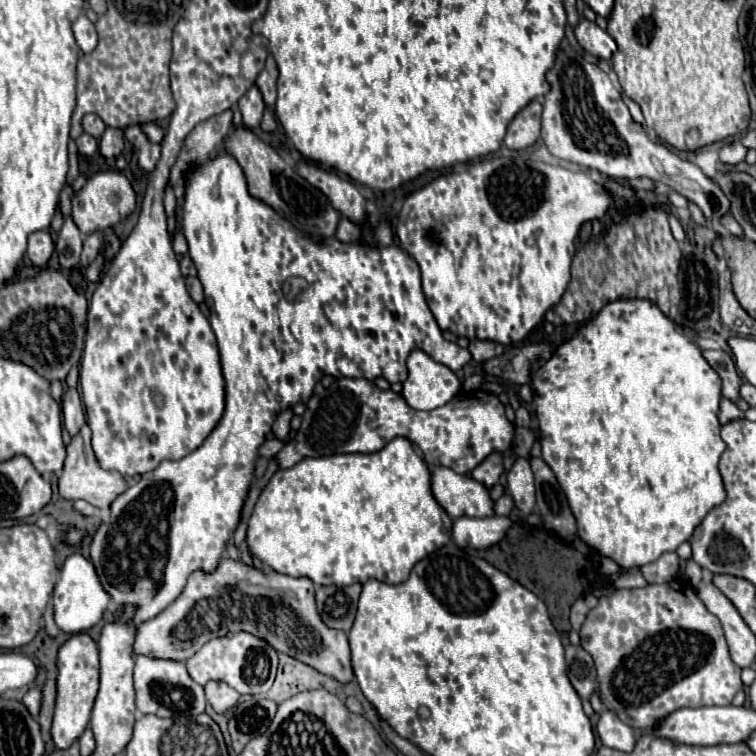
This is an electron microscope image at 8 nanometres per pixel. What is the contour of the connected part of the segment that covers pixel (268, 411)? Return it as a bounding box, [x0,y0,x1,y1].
[91,154,471,624]

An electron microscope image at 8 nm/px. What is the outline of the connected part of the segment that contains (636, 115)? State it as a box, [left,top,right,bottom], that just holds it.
[621,92,649,134]

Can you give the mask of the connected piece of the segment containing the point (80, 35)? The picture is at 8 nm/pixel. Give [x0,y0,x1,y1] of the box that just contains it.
[73,14,97,52]

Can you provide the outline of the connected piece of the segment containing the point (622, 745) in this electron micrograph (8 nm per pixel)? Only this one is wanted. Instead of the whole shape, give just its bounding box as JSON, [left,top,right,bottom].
[597,710,635,752]

